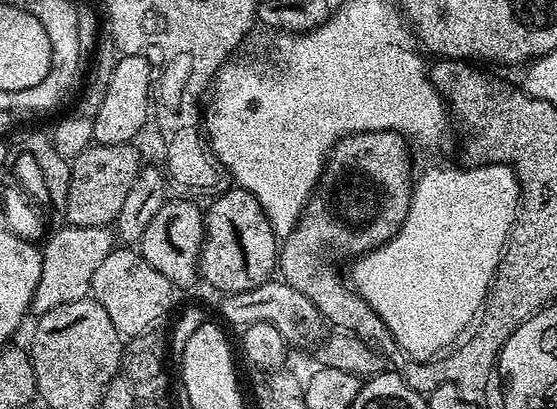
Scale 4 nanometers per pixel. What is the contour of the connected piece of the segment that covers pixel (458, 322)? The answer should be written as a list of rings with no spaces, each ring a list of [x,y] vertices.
[[[431,162],[420,170],[418,167],[411,187],[411,203],[402,228],[382,246],[358,255],[350,263],[350,285],[388,326],[395,337],[396,347],[400,351],[404,350],[408,359],[434,359],[435,346],[450,347],[456,341],[454,338],[467,325],[470,327],[476,321],[487,301],[495,269],[503,259],[511,227],[515,225],[521,209],[519,179],[511,167],[479,164],[474,168],[476,170],[462,170],[447,162]]]

